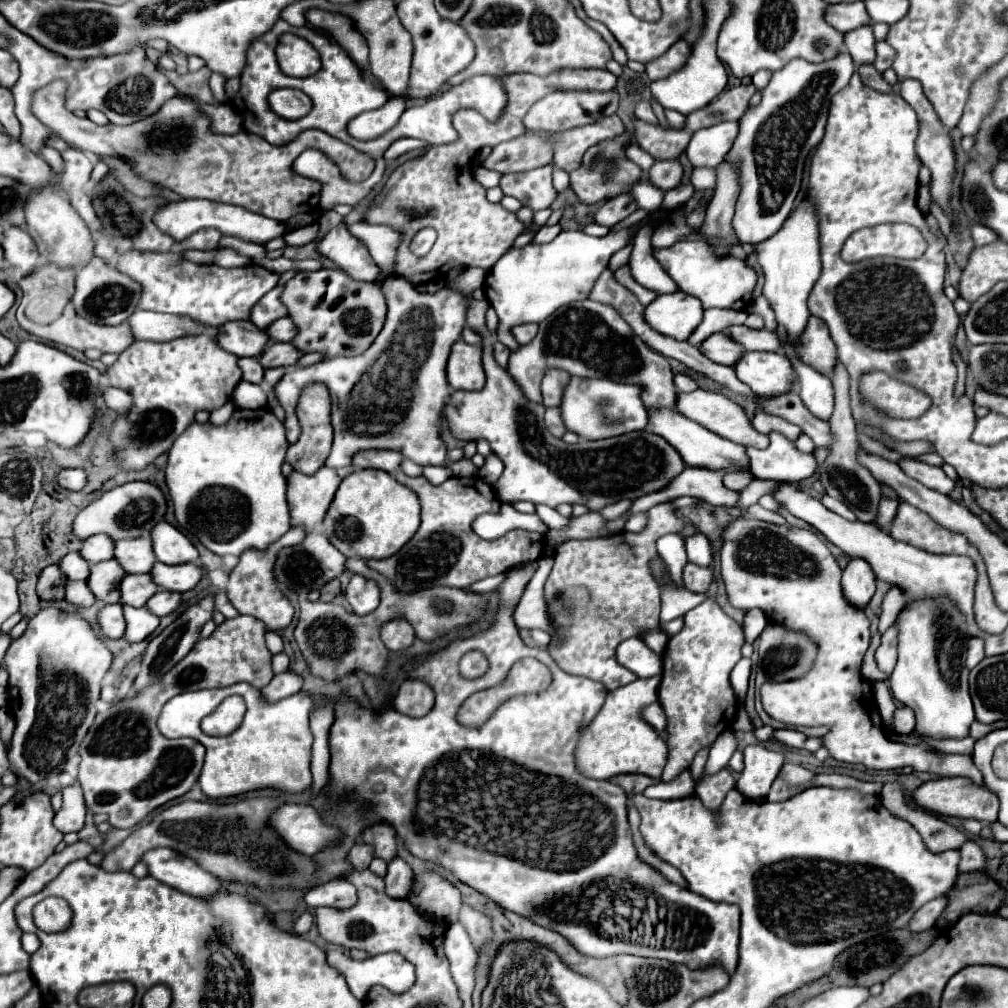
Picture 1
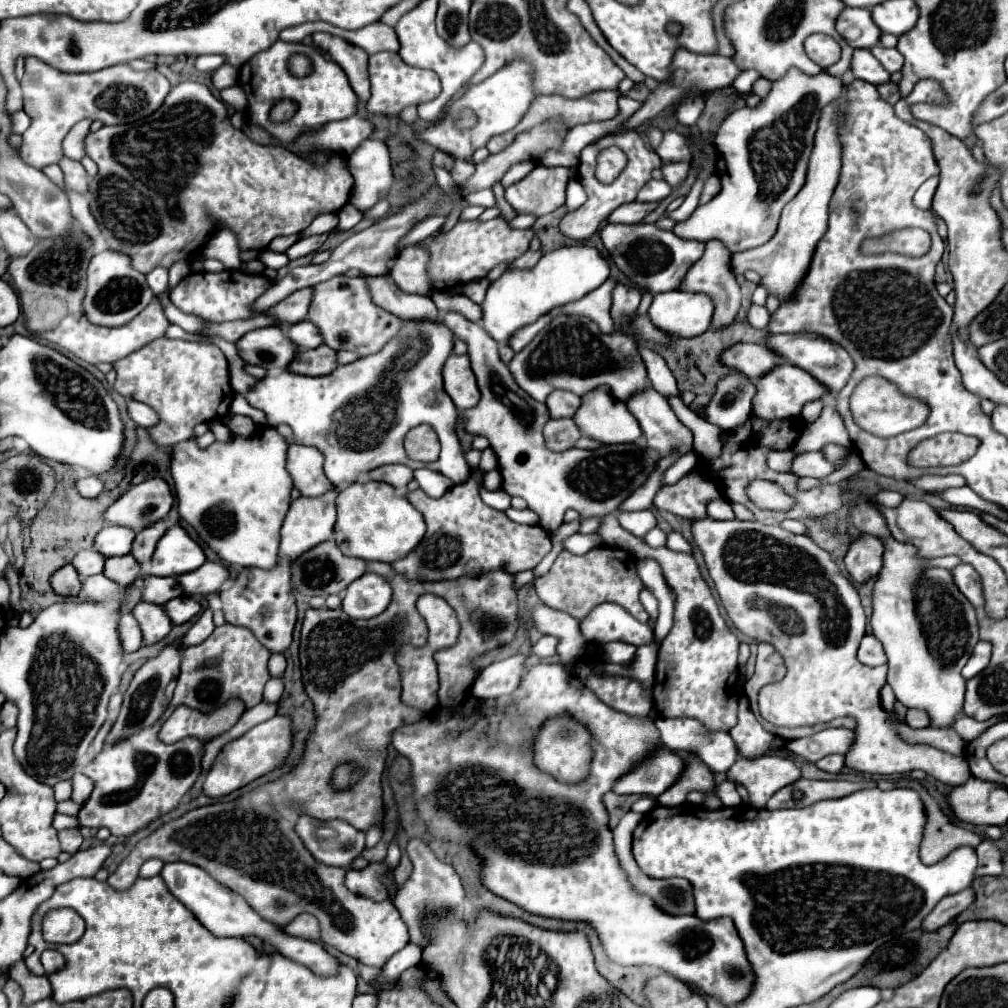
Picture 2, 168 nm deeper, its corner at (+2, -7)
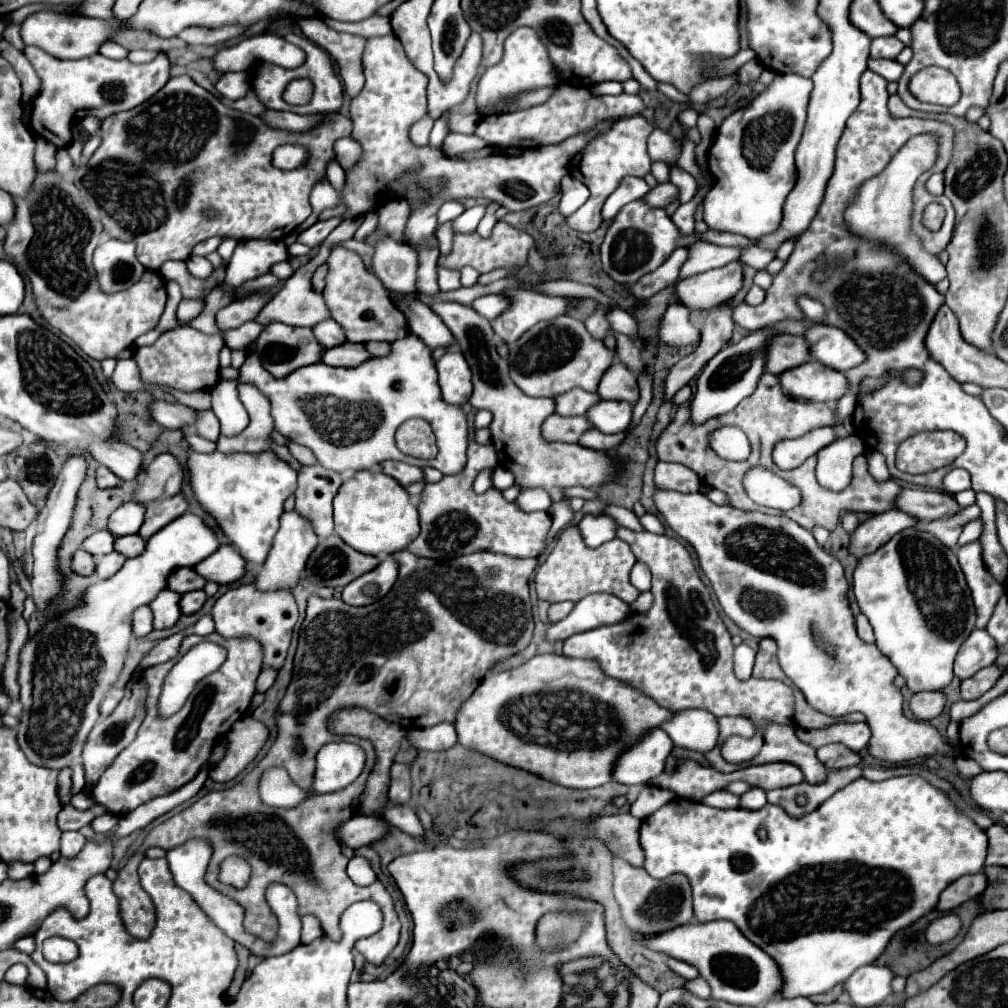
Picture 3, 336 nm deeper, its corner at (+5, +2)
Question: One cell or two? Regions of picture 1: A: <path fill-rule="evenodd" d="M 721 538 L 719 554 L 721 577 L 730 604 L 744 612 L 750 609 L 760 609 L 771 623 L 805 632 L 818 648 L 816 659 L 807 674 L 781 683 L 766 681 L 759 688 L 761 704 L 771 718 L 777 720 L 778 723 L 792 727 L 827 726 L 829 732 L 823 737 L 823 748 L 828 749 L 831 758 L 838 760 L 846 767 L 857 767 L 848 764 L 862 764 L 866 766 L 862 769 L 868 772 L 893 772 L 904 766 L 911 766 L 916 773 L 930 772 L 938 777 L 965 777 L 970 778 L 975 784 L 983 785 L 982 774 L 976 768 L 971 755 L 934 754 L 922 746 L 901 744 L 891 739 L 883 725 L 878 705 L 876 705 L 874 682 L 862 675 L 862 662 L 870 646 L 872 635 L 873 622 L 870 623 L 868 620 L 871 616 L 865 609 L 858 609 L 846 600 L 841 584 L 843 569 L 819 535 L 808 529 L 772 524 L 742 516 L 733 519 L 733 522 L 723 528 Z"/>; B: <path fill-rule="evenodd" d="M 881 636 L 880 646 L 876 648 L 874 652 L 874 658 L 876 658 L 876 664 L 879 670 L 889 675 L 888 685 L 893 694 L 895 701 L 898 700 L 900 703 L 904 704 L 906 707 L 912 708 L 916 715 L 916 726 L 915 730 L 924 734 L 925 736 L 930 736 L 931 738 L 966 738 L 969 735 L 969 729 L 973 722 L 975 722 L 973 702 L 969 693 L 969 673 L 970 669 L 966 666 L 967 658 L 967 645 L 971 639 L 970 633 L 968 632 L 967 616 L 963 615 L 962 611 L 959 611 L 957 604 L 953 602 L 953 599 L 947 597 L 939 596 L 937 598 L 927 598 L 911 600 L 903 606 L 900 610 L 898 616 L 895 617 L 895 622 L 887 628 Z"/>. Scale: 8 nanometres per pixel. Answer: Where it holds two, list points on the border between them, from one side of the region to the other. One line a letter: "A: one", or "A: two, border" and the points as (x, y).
A: one
B: two, border (892, 625), (896, 628), (896, 661), (889, 674)

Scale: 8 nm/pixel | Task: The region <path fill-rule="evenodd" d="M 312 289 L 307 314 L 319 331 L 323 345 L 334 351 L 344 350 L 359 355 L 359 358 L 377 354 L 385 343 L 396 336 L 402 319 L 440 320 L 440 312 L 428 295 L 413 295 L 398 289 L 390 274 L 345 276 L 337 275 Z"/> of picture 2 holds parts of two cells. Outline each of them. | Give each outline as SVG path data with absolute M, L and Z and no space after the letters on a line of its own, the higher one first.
M340 274L317 283L311 289L311 302L306 319L317 327L323 345L333 348L336 352L338 350L353 352L359 355L359 358L377 354L392 336L396 336L400 328L399 317L372 302L361 275Z
M390 274L366 275L363 280L374 304L402 319L440 320L440 312L428 295L413 295L398 289Z

